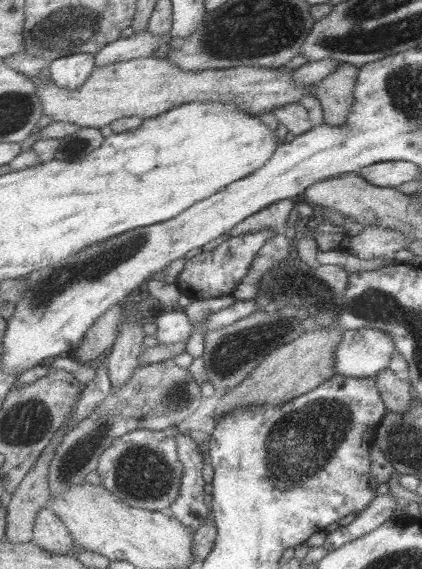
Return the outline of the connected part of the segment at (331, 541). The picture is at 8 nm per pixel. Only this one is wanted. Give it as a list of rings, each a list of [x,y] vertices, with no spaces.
[[[391,493],[377,495],[368,509],[363,510],[350,524],[328,534],[323,547],[328,552],[332,552],[376,531],[378,527],[394,517],[395,510],[397,510],[397,499]]]

